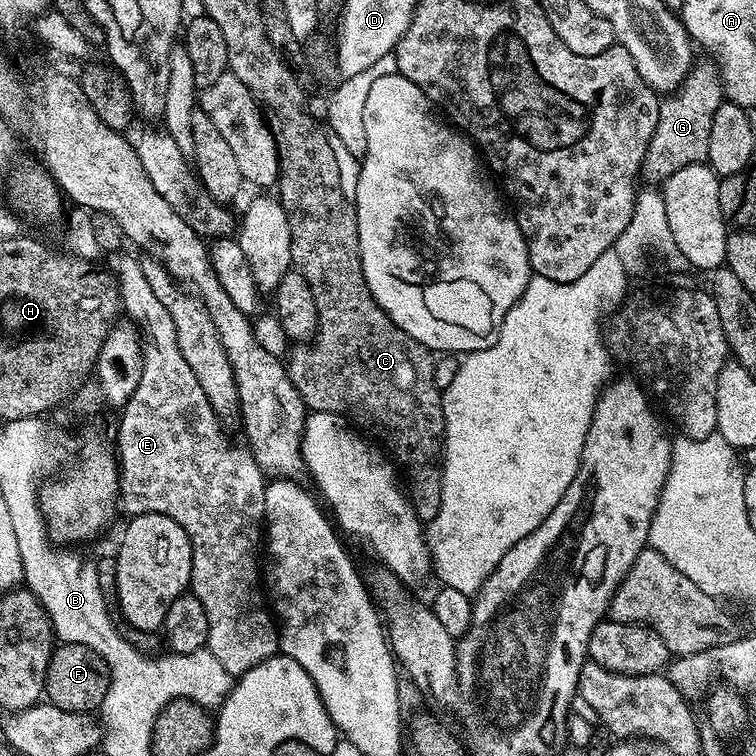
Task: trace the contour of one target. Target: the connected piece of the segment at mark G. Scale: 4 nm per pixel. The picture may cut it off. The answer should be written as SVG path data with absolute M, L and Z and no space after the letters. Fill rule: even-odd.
M697 59L675 92L660 100L658 122L644 155L642 176L663 182L687 164L707 161L712 115L726 100L719 67L711 59Z

